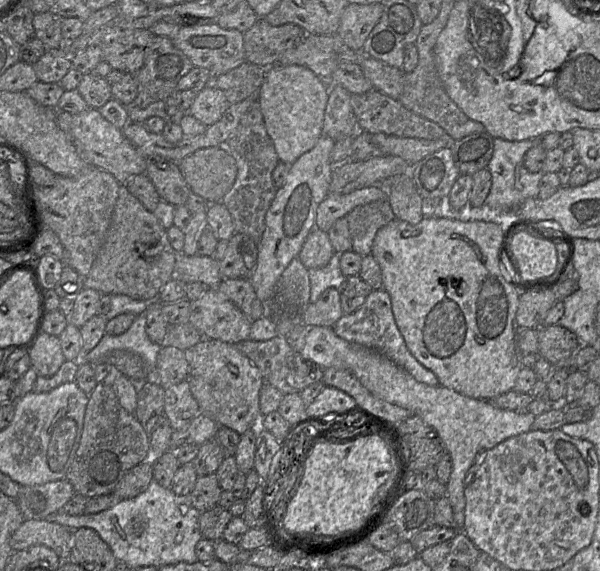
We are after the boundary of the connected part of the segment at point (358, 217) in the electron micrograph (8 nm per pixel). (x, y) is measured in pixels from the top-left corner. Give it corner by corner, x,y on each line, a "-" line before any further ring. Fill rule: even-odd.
388,199
355,207
346,216
352,239
352,251
366,256
371,253
377,231
395,219

